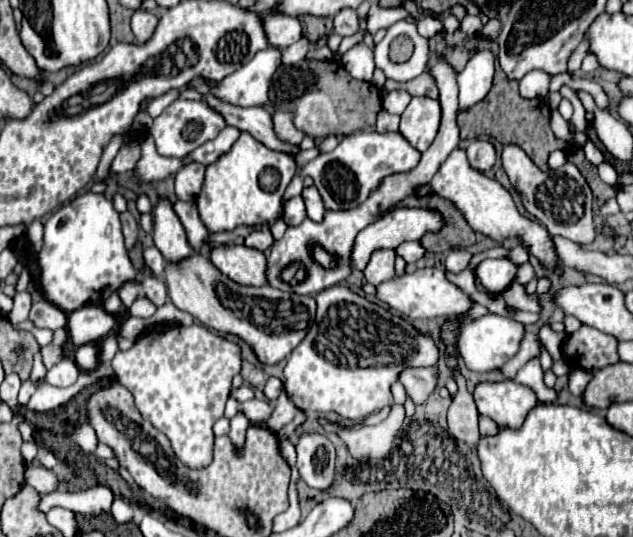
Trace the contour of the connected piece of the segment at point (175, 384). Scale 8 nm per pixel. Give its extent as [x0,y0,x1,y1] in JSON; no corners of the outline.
[112,324,242,470]

